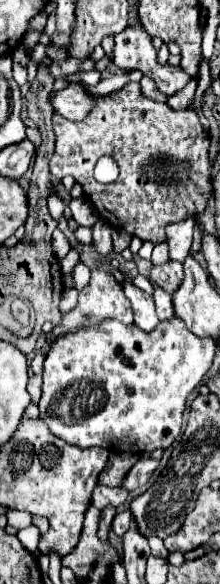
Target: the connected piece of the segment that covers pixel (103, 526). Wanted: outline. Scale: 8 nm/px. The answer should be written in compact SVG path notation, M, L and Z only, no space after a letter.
M108 506L108 508L102 510L100 526L98 526L98 536L102 536L102 540L108 540L108 532L110 532L112 520L114 520L114 506Z

